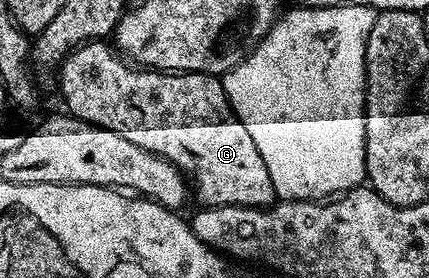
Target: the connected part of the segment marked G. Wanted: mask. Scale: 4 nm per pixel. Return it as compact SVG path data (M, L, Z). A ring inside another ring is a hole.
M103 39L88 40L73 48L58 66L59 93L70 116L117 131L117 135L129 139L129 143L137 143L137 147L145 147L145 151L173 163L187 178L189 193L196 206L213 209L232 205L265 209L275 204L277 198L273 179L269 179L269 167L265 167L257 143L253 143L249 131L245 131L245 123L241 123L233 111L222 80L216 74L132 67L110 44L106 44L108 42Z

